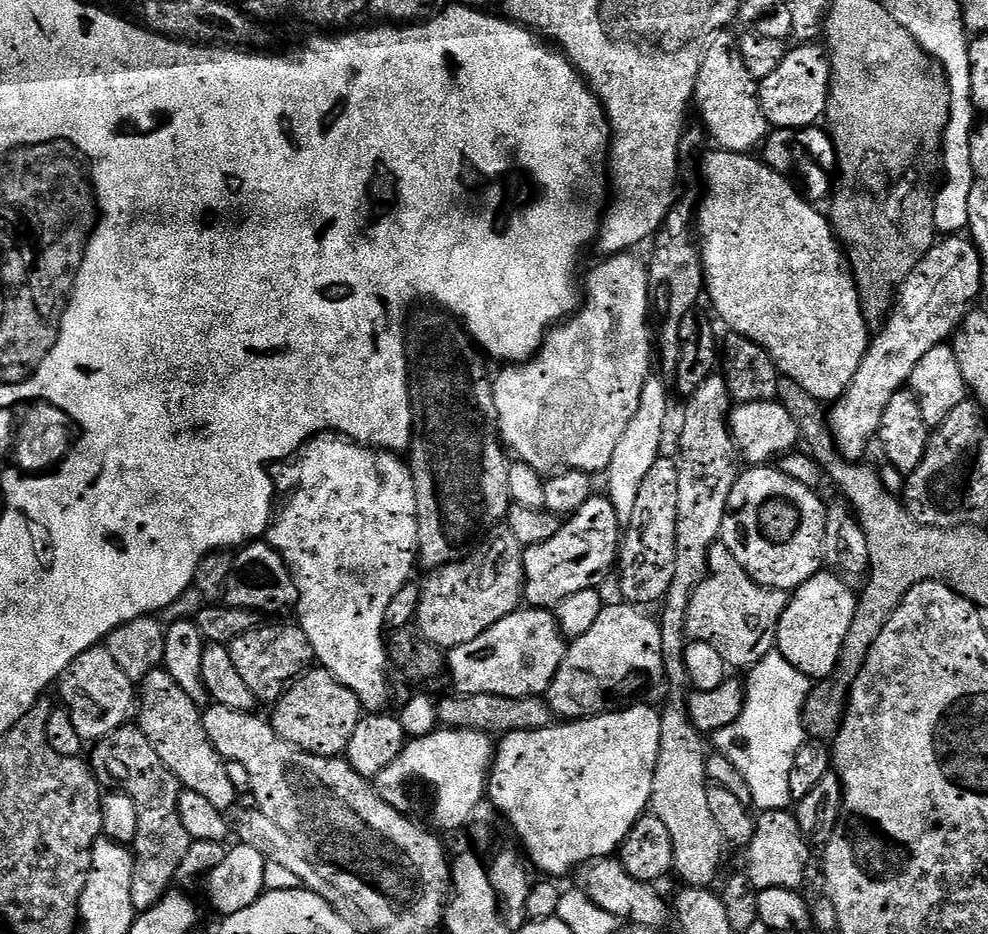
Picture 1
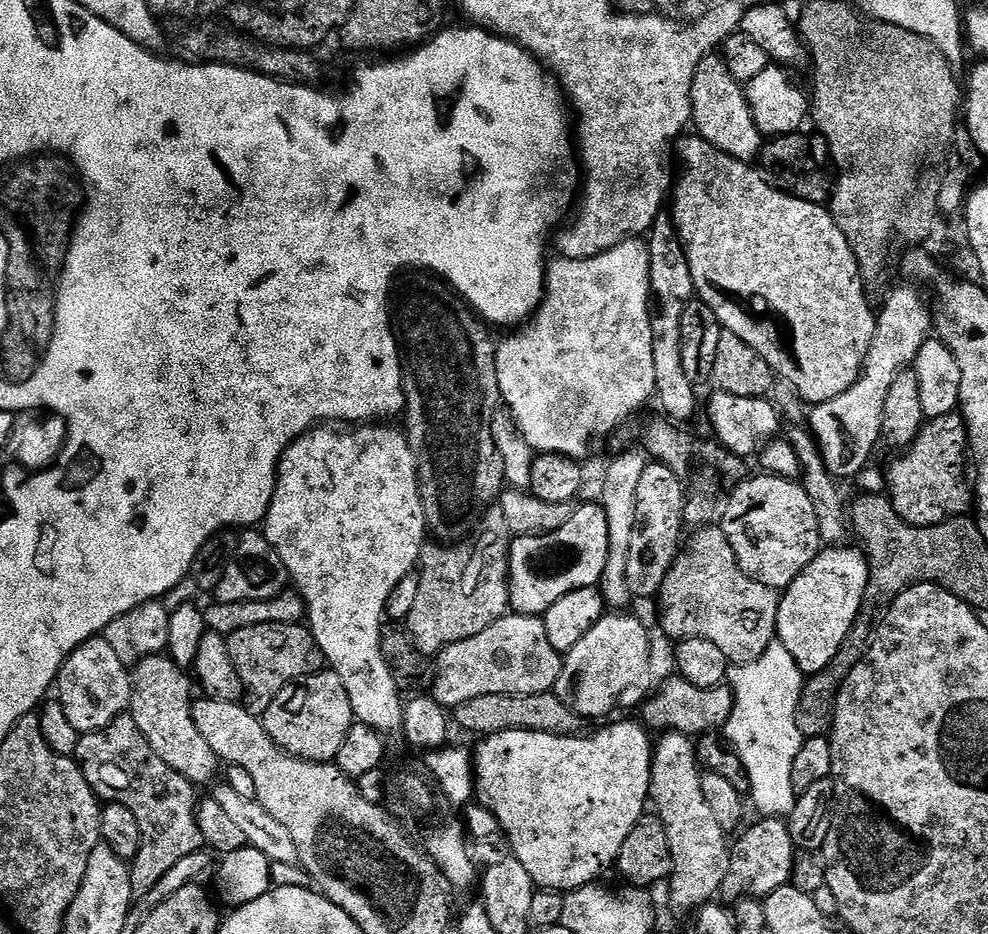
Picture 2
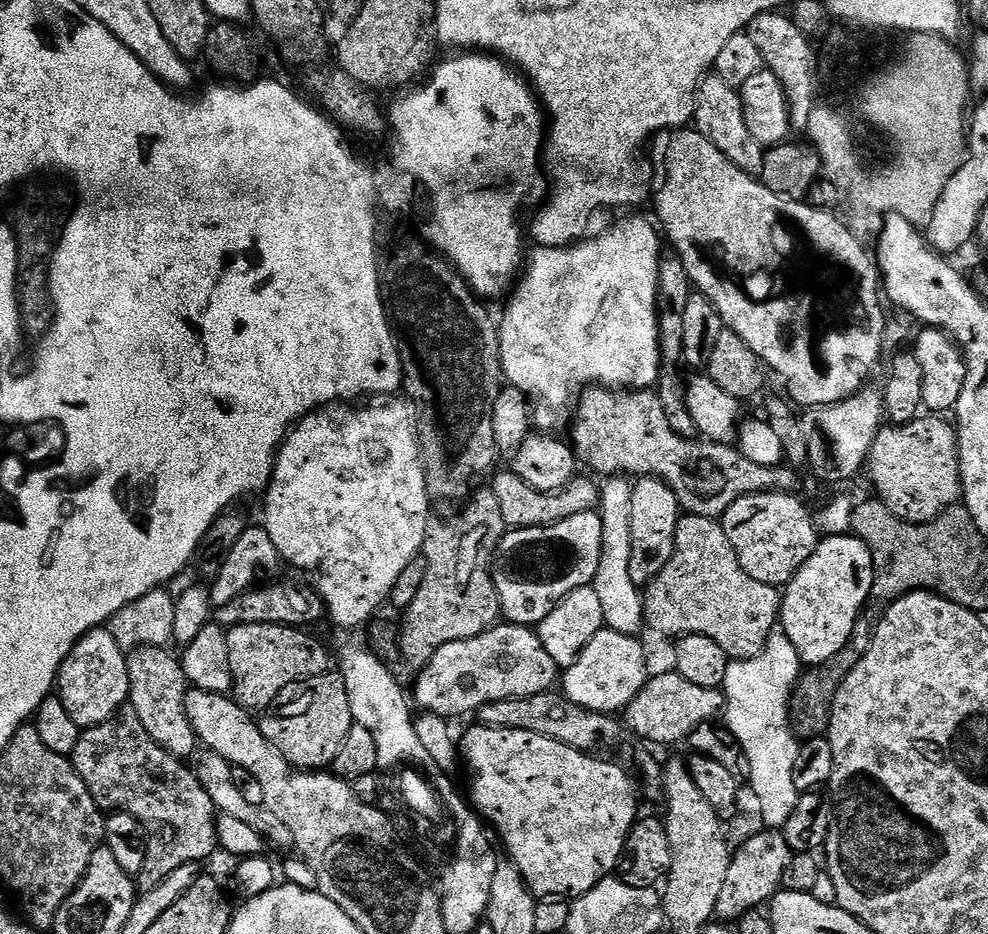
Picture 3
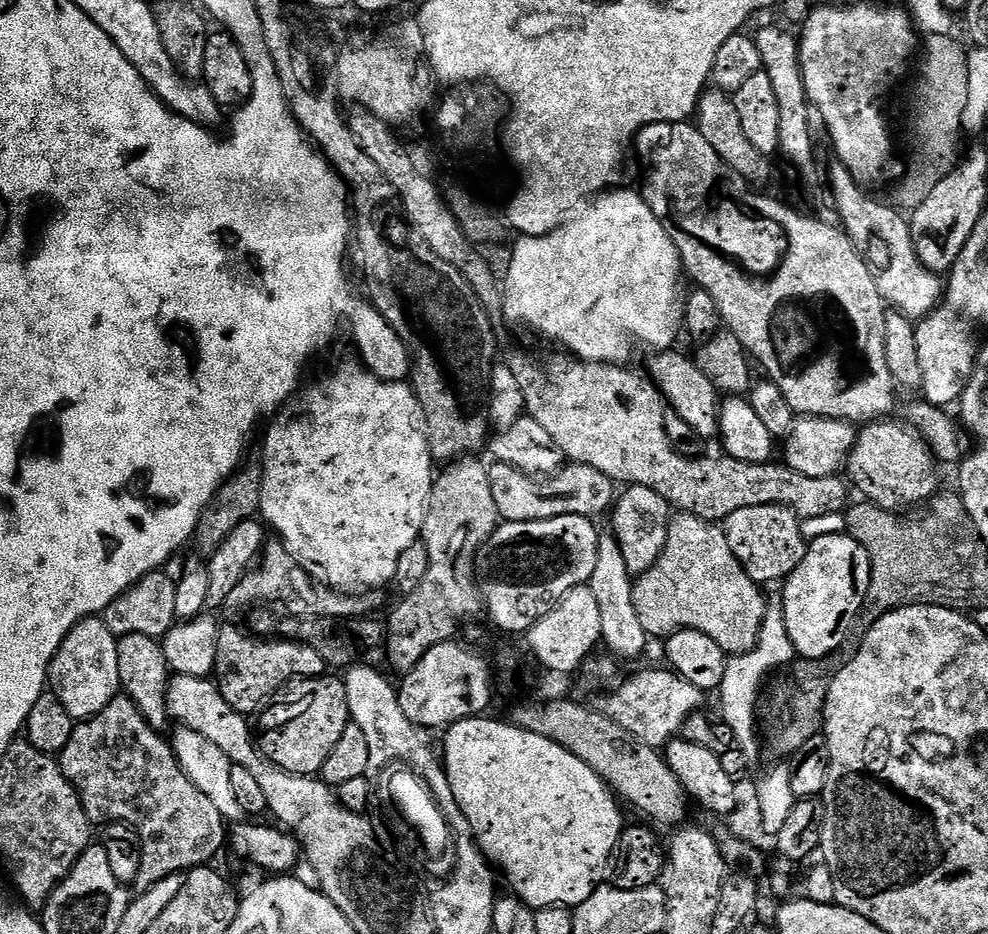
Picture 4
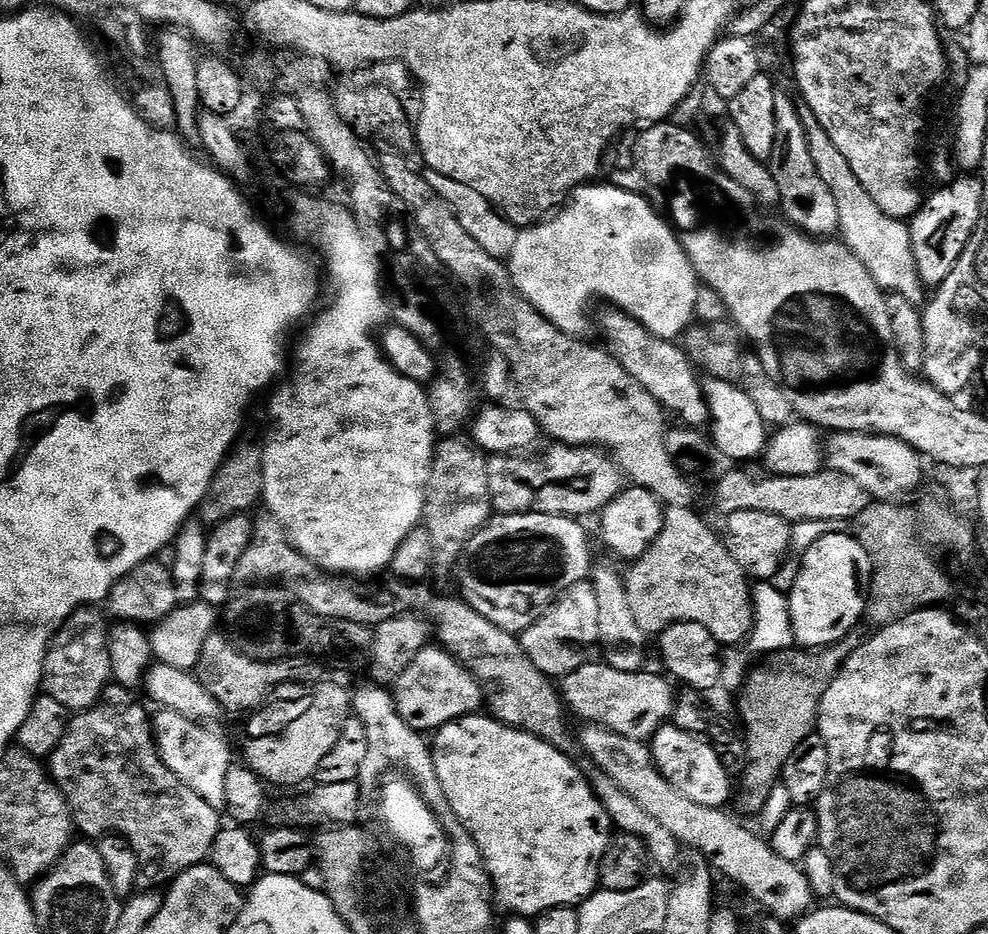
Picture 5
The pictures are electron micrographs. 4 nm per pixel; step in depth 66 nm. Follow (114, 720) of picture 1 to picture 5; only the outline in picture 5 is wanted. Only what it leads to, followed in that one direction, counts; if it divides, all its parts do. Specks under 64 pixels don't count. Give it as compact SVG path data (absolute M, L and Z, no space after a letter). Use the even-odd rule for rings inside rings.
M88 606L78 609L68 619L67 626L56 633L48 657L44 659L43 691L50 698L62 702L62 706L66 706L72 714L93 708L112 680L108 649L110 628L107 623L104 625L105 617L96 612L99 611Z

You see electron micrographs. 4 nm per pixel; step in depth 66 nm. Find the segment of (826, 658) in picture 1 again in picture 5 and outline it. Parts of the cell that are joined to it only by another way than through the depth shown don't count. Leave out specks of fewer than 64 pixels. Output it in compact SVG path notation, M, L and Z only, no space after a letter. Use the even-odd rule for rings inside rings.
M848 532L826 534L810 546L799 561L796 580L786 594L790 606L793 641L801 649L815 650L846 638L864 619L868 582L872 579L870 554Z

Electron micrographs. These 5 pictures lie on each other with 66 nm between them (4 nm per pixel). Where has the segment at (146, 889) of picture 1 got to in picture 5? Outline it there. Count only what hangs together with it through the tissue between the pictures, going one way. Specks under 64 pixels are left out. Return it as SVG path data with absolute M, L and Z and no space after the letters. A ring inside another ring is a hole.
M112 682L100 695L93 708L75 713L68 721L68 729L58 742L46 767L72 808L72 819L77 833L84 838L99 838L109 834L124 836L140 859L140 880L143 887L156 890L182 875L186 870L205 863L212 855L222 821L221 813L206 802L190 786L186 786L162 762L156 749L156 734L150 712L140 705L137 693L131 688Z

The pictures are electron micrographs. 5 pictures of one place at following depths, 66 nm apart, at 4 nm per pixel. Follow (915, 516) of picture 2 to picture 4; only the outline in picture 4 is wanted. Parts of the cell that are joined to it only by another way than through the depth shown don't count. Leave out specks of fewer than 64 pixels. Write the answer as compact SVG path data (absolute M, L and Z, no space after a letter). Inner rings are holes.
M873 422L859 429L856 445L848 454L846 473L849 476L847 479L854 488L856 483L857 490L864 495L861 497L867 503L899 513L900 508L912 508L920 503L923 505L936 495L938 461L919 432L903 423L888 423L892 422Z

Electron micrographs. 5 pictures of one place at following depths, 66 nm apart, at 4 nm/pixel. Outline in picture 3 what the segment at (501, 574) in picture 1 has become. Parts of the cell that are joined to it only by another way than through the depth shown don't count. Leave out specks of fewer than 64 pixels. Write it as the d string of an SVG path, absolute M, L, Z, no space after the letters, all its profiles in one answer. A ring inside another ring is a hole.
M477 487L468 496L465 507L457 516L449 520L433 519L426 530L426 538L422 549L422 559L426 566L426 578L422 578L422 586L410 602L408 608L403 609L404 621L399 621L400 655L403 663L413 670L424 668L433 654L442 650L450 642L462 642L474 638L478 634L495 628L501 619L500 599L498 590L492 581L492 561L496 545L505 534L502 522L502 509L498 506L498 498L494 498L491 487Z

